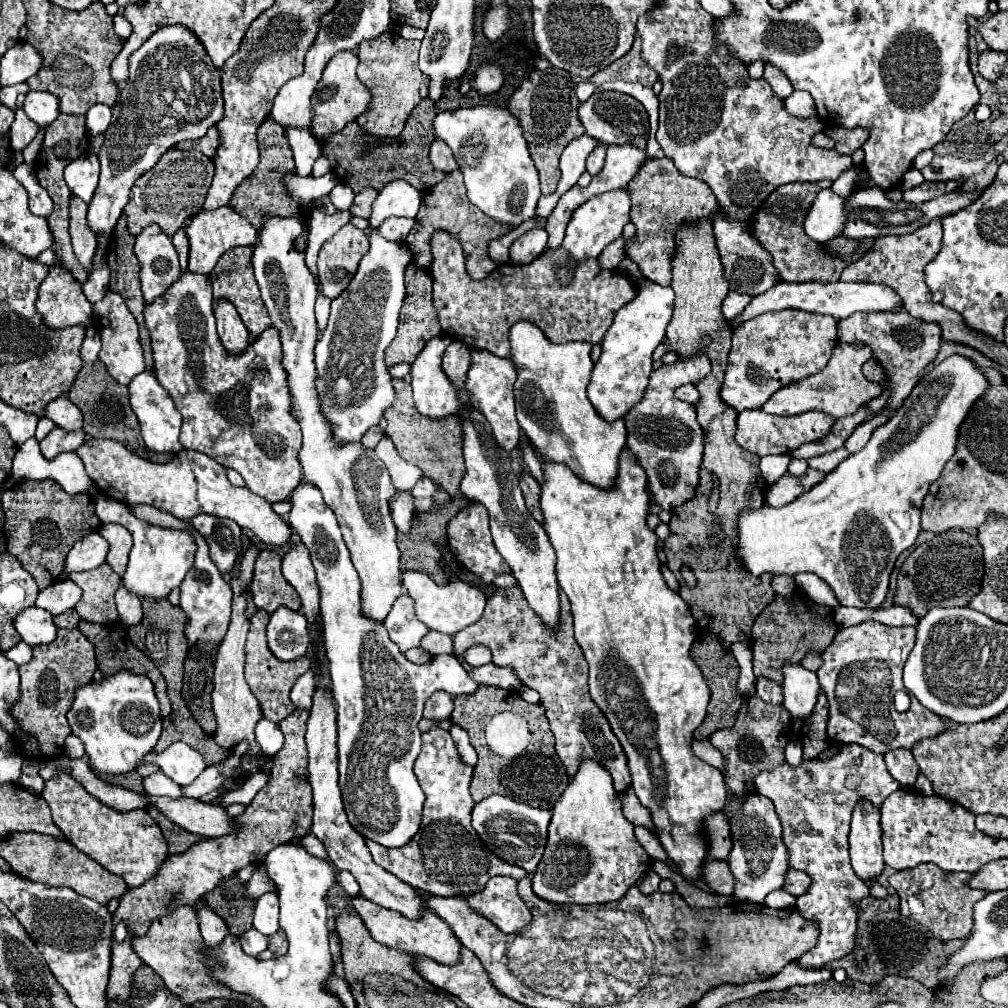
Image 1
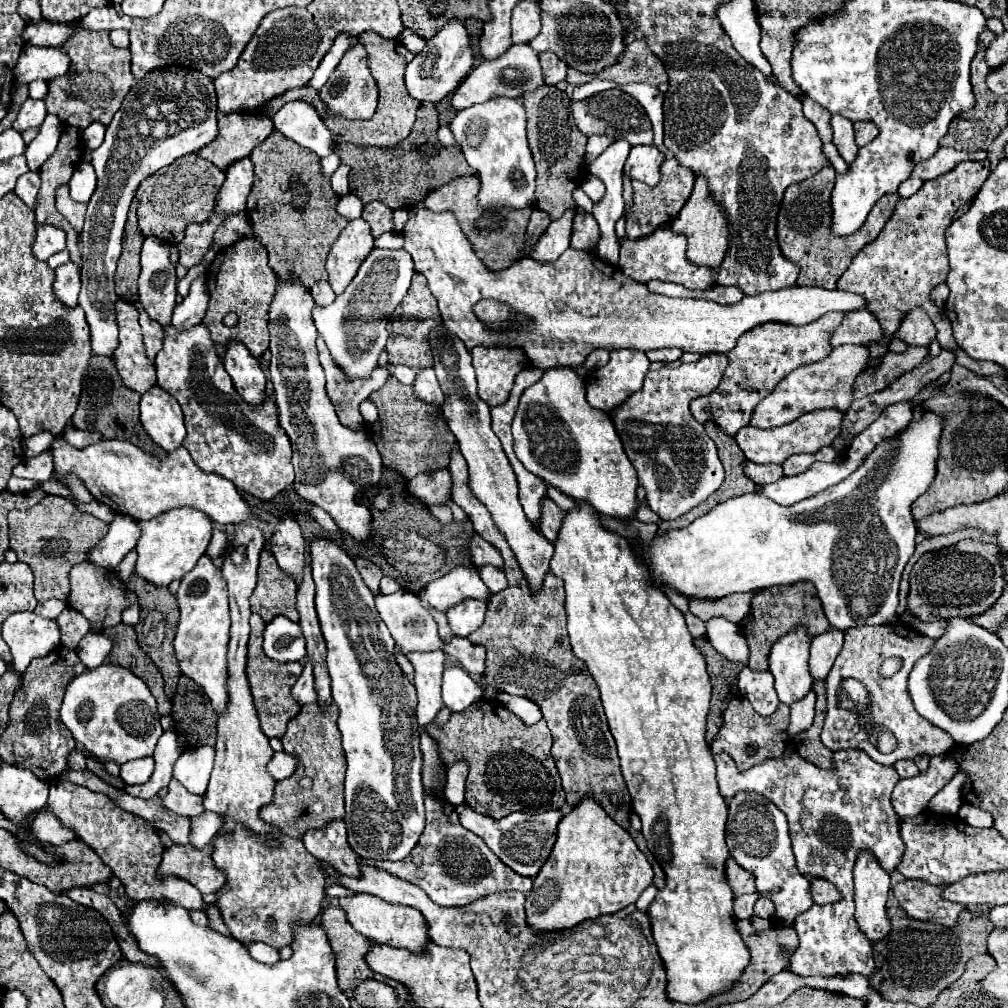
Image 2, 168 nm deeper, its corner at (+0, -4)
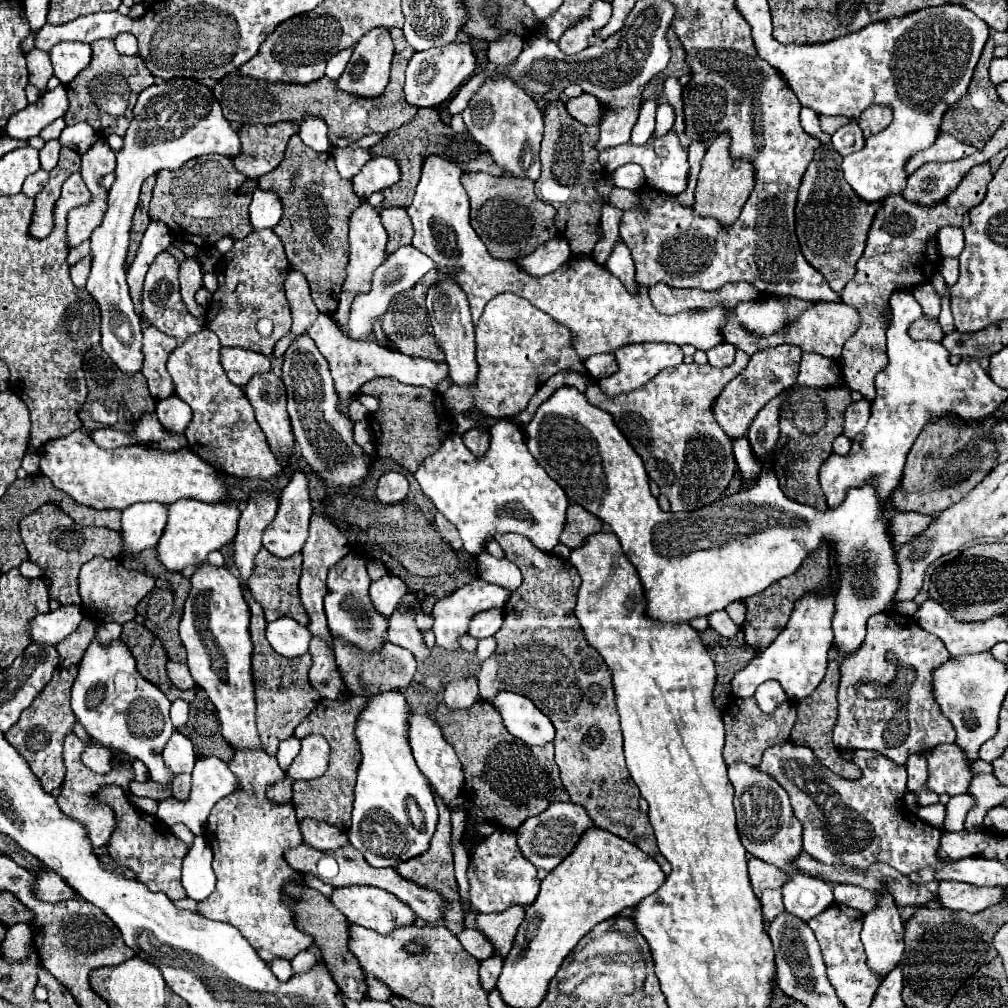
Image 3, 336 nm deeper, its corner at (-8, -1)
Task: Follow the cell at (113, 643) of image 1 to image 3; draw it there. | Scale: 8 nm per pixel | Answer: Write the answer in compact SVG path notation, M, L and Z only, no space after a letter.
M126 622L122 626L120 640L128 646L130 654L134 656L136 668L140 670L140 674L146 680L150 680L152 684L156 684L166 694L166 698L170 702L174 702L178 698L182 698L186 702L194 700L194 690L182 692L168 680L168 674L166 674L166 662L168 662L166 650L162 648L160 640L146 626L142 626L138 622Z

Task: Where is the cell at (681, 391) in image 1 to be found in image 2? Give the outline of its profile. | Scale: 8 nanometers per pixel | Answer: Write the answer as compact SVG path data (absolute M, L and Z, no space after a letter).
M828 313L814 323L792 327L784 323L764 323L744 333L738 339L738 345L728 353L730 365L718 385L710 395L698 397L692 401L692 415L699 423L708 419L716 423L724 433L736 437L736 433L750 423L754 407L770 395L770 391L796 367L804 363L814 363L824 359L832 347L828 343L830 331L840 325L842 313Z

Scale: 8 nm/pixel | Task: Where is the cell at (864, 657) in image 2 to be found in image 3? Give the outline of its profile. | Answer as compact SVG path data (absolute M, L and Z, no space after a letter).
M888 612L868 620L868 634L860 648L840 662L838 720L834 726L834 746L838 750L868 748L896 764L906 764L910 754L932 750L938 744L954 744L956 732L948 718L942 716L932 696L932 670L950 658L940 638L924 632L914 618Z

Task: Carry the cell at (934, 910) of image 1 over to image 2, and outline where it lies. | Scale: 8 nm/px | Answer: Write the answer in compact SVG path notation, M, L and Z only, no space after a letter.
M902 881L894 885L894 897L898 899L900 907L918 921L934 921L946 923L952 927L956 923L960 911L964 909L958 903L950 903L942 899L940 891L944 887L932 887L920 881Z

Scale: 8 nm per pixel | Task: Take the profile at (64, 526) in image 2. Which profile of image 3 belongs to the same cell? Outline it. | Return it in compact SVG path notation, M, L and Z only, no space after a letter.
M52 502L40 506L36 512L20 520L20 532L24 546L28 550L28 560L40 566L42 576L50 582L48 594L58 600L60 606L76 604L80 606L78 596L78 572L80 566L96 556L116 558L120 554L120 534L110 528L88 528L76 524L64 510Z

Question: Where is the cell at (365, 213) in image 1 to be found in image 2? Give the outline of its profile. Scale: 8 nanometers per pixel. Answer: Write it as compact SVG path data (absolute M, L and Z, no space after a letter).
M372 201L372 203L364 205L362 219L370 223L374 239L378 239L382 233L392 233L394 231L392 209L386 207L386 205L382 205L382 203L378 203L378 201Z

